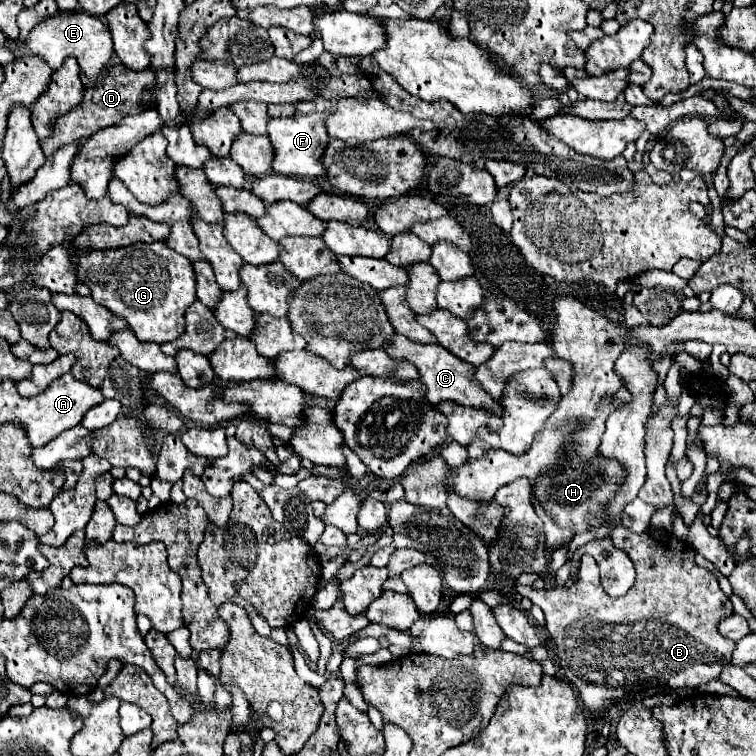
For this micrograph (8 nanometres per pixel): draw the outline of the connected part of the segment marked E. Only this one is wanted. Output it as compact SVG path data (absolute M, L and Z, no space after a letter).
M61 13L61 15L53 15L53 19L47 19L45 23L37 23L37 27L29 33L29 39L25 39L23 43L31 53L41 55L51 69L59 69L63 59L73 55L79 61L81 71L95 79L103 73L103 69L109 67L109 59L113 55L113 41L111 41L111 33L107 29L107 25L93 15L85 15L85 13Z

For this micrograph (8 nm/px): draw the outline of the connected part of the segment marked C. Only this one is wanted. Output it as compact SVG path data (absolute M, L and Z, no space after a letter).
M393 333L393 339L389 339L389 343L385 343L385 353L395 359L397 363L401 361L409 361L411 365L415 365L415 369L421 375L421 383L425 385L425 399L429 399L429 403L437 405L439 401L455 401L461 405L473 405L473 407L483 407L489 409L497 415L501 415L501 407L493 401L491 395L487 395L479 383L473 379L473 371L475 367L471 363L461 361L459 357L455 357L453 353L449 353L447 349L431 343L431 345L423 345L411 339L405 339L399 333Z

